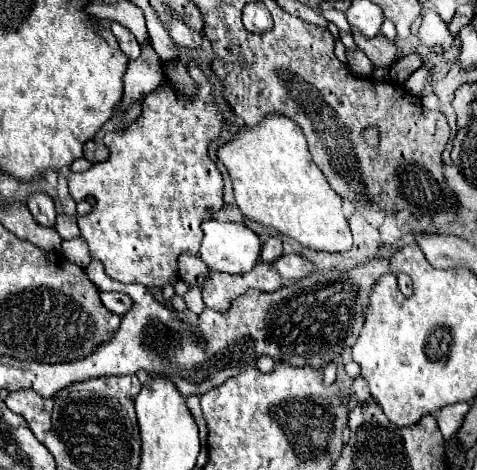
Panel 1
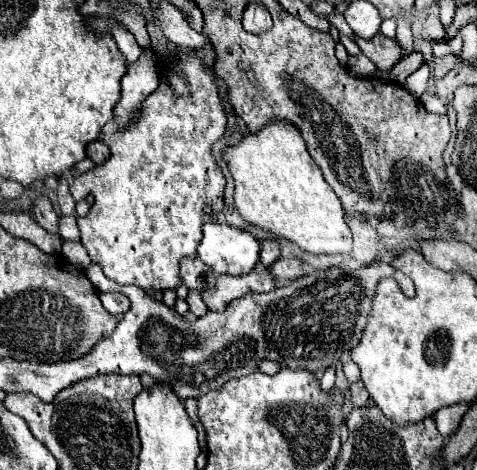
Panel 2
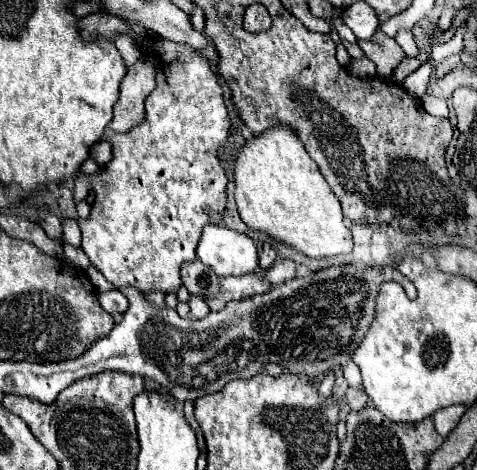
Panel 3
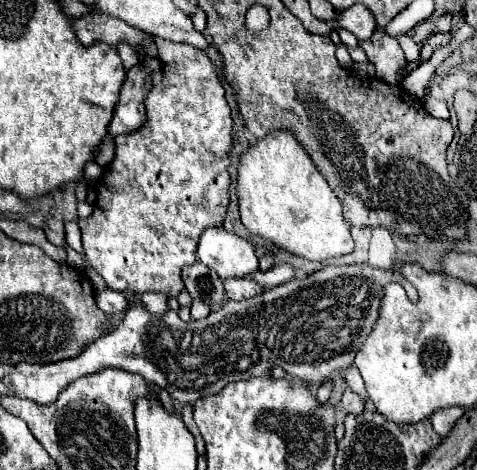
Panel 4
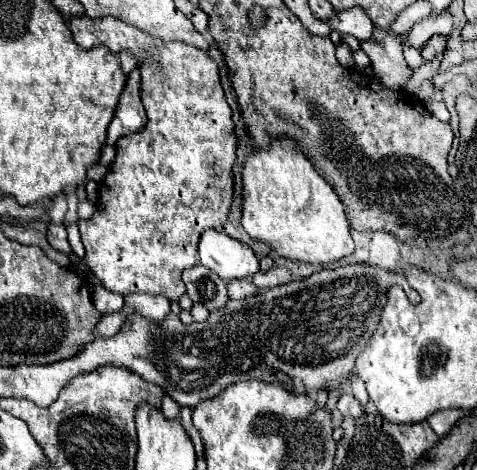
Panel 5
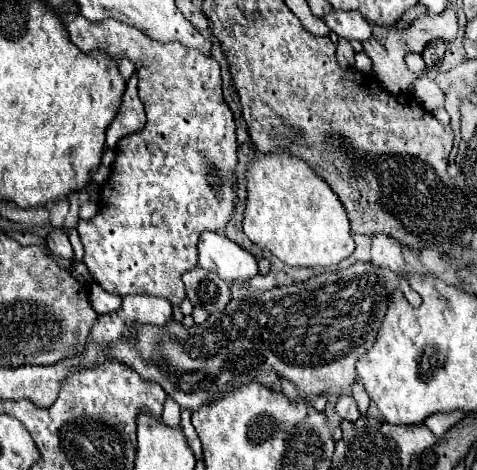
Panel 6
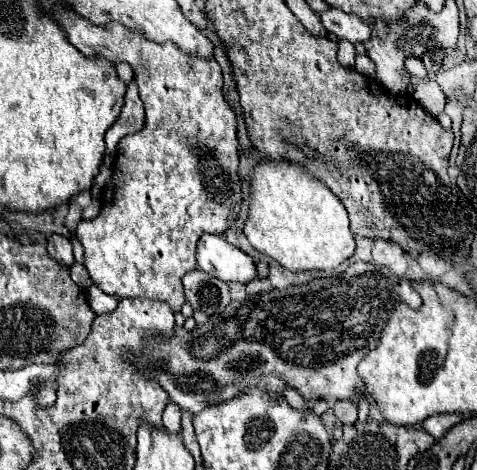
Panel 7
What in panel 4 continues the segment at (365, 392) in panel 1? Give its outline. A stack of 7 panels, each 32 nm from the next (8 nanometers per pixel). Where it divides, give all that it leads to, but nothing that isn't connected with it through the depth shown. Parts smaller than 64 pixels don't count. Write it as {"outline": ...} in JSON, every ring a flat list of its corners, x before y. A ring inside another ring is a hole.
{"outline":[[348,388,348,390,344,392,338,408,344,410,346,414,358,414,358,412,364,410,364,402,362,402,362,398,360,398,358,394,354,394,354,392]]}

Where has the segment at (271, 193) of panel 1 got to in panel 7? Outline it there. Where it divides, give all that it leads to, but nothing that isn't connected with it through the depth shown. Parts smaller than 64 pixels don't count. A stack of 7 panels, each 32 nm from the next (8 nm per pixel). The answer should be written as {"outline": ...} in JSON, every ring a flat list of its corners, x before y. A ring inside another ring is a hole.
{"outline":[[260,162,250,182,252,202,244,234,252,248,290,272,334,270,354,254,354,234,340,200,298,164]]}

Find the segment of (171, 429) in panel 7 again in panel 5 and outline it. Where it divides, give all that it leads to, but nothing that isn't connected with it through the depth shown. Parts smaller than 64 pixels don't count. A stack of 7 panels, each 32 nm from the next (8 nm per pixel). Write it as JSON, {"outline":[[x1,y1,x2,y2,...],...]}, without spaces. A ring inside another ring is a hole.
{"outline":[[166,394,164,402,162,402,162,412,168,420,178,420,180,418,180,406]]}

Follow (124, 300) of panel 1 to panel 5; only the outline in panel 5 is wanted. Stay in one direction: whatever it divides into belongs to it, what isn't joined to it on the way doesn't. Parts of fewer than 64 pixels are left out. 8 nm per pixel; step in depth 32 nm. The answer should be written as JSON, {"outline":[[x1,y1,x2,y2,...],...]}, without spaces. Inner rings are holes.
{"outline":[[92,286,92,304,96,306,98,312,112,314,112,312,120,312,120,308,124,306,124,296,106,292,102,286]]}

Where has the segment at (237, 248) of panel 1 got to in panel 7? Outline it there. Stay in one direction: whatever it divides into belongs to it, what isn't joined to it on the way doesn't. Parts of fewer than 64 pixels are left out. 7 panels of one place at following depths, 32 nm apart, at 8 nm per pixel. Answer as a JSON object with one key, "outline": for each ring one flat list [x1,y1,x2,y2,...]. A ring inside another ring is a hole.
{"outline":[[204,234,198,242,196,262,202,272,212,274,226,284,248,284,256,278,256,266,252,258,226,242,222,236]]}

